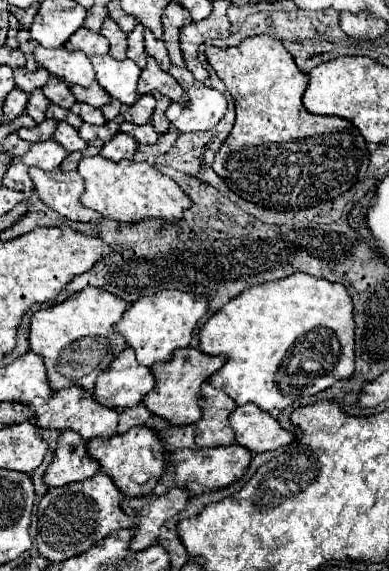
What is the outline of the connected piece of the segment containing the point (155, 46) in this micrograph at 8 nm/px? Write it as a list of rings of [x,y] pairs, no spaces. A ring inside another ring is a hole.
[[[145,30],[145,52],[159,62],[159,66],[161,66],[163,72],[169,72],[171,62],[169,62],[169,56],[167,56],[165,42],[163,40],[155,40],[155,36],[151,34],[151,30]]]

